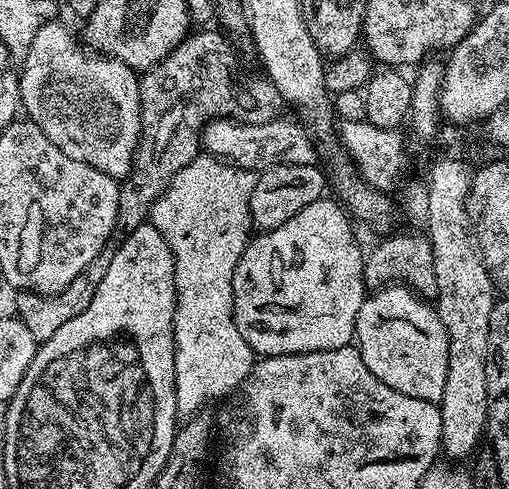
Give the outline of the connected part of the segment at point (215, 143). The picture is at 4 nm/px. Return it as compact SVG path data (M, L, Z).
M280 117L269 121L265 125L253 125L252 123L238 123L236 119L212 119L202 133L201 147L208 155L214 155L216 159L224 163L232 163L234 167L242 167L244 171L268 171L270 167L277 165L309 165L315 163L315 143L311 140L312 132L302 122Z

